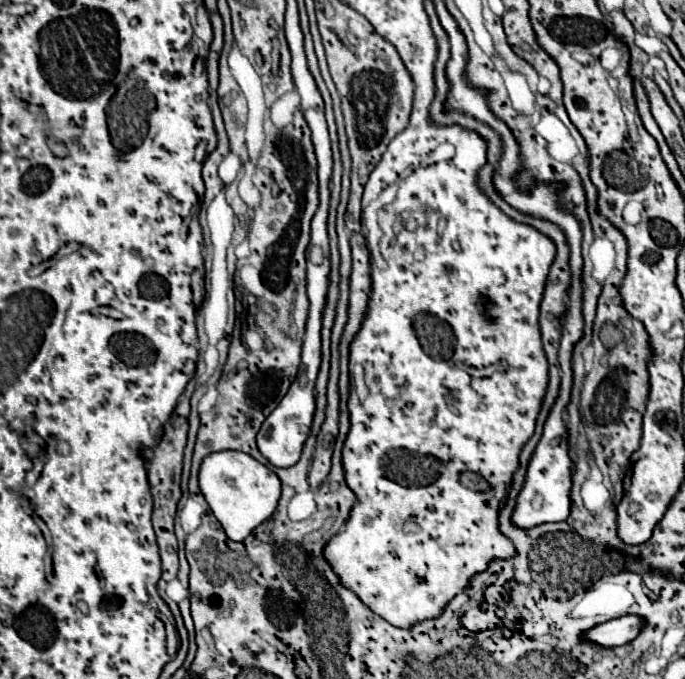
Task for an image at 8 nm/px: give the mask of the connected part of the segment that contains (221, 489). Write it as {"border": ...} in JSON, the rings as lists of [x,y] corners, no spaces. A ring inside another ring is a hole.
{"border":[[[217,451],[207,455],[201,463],[199,487],[213,515],[233,541],[243,541],[257,525],[269,519],[277,507],[277,499],[281,497],[279,477],[243,451]]]}

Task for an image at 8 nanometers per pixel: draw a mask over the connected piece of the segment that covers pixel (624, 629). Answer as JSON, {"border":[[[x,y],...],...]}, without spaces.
{"border":[[[623,615],[593,627],[591,631],[585,633],[585,637],[603,647],[617,647],[633,641],[643,631],[645,625],[647,621],[639,615]]]}

